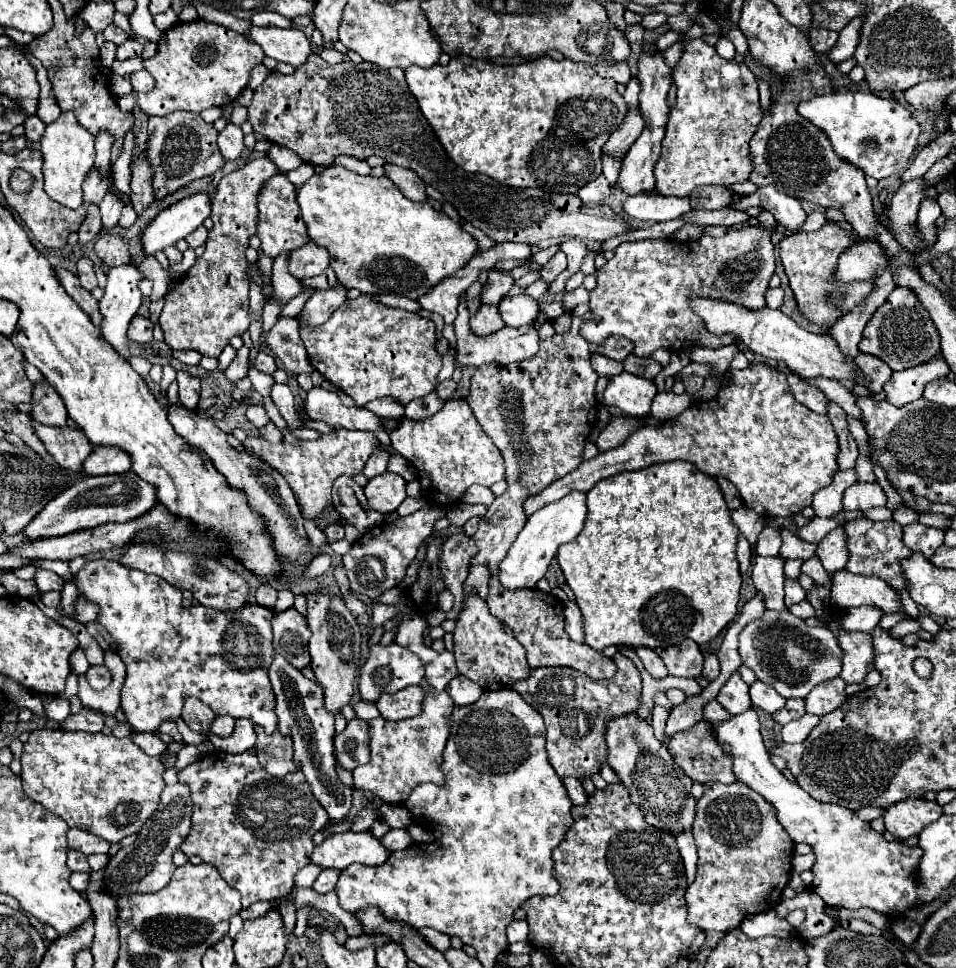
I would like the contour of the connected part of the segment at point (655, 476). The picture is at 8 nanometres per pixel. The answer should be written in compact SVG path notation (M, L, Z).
M662 462L654 464L642 470L624 470L620 474L608 476L600 480L586 496L586 506L588 514L584 520L582 532L568 544L564 544L558 550L558 564L562 568L562 574L566 578L566 584L576 596L576 604L582 610L584 616L584 634L586 634L586 644L592 646L594 650L604 650L606 646L650 646L652 650L664 650L670 646L680 644L682 640L690 638L696 644L708 644L712 642L734 618L736 618L736 604L740 598L740 586L742 586L742 576L738 570L738 560L736 560L736 538L738 538L738 526L730 518L730 510L724 502L724 496L716 484L716 480L692 466L690 462Z

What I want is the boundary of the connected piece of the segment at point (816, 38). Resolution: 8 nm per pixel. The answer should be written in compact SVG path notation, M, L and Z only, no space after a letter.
M816 28L810 30L810 44L816 52L824 54L826 50L832 48L832 42L836 42L836 32L832 30L824 30L824 28Z

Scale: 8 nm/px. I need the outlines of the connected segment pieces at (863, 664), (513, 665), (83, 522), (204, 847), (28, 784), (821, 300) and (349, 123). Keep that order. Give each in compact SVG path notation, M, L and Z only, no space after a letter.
M832 616L826 622L828 630L836 634L838 644L842 648L842 672L840 678L846 680L846 684L858 684L864 680L864 676L874 670L874 644L872 634L862 632L846 632L842 630L836 616Z
M470 592L468 598L464 598L462 610L456 618L454 656L460 674L482 686L482 690L510 688L514 682L530 674L524 646L514 638L512 630L506 624L488 612L486 602L476 592Z
M112 474L112 476L88 476L76 480L70 488L50 500L44 510L22 530L20 534L38 540L50 536L64 536L78 530L96 528L106 522L128 522L146 514L156 504L156 490L148 482L140 480L134 474Z
M254 748L242 754L216 750L182 768L178 772L178 782L190 786L192 798L192 826L180 850L188 858L200 856L204 862L214 864L220 876L240 892L244 908L260 900L272 902L286 896L294 886L294 874L308 864L310 850L314 848L314 832L320 832L328 822L328 814L314 798L304 774L294 772L286 774L284 778L270 776L260 766Z
M38 728L38 730L32 730L30 732L30 738L24 742L24 754L20 758L22 762L22 784L24 784L24 792L30 800L34 802L40 802L46 810L58 814L60 818L64 818L64 822L70 826L70 828L80 828L80 830L86 830L90 834L96 834L100 838L104 838L106 842L110 844L116 844L120 842L124 836L130 836L130 834L136 834L144 822L156 812L158 808L158 802L160 802L160 794L164 790L164 780L162 780L162 774L164 774L164 768L160 764L160 756L148 756L144 754L128 736L126 738L116 738L116 736L104 736L104 734L88 734L88 732L64 732L64 730L52 730L52 728Z
M826 222L816 232L798 232L780 242L780 260L790 280L798 310L808 322L820 328L830 330L830 326L842 314L854 310L854 306L858 306L862 298L866 298L866 294L870 294L870 290L874 288L874 278L870 278L870 282L850 282L842 290L836 290L836 262L838 256L852 246L852 242L854 236L834 222Z
M316 52L310 54L310 60L294 70L294 74L284 76L272 72L262 86L254 90L252 102L248 106L248 122L254 132L262 138L286 146L296 152L302 162L312 166L332 166L338 156L352 156L358 160L366 160L368 156L380 156L388 164L396 164L402 168L414 170L426 184L434 186L440 194L444 194L446 202L450 202L458 214L480 228L494 242L526 242L538 244L546 238L578 238L578 240L598 240L604 242L612 236L626 232L626 226L620 218L614 218L614 212L608 206L586 206L574 194L548 194L536 188L508 188L500 186L496 180L484 174L466 174L460 170L444 152L440 142L436 140L430 124L418 110L416 98L412 96L404 70L382 70L372 62L352 62L344 60L340 64L326 64Z

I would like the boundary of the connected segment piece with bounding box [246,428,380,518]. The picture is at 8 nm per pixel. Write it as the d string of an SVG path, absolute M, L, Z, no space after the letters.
M336 428L336 432L324 434L320 440L314 440L314 442L270 444L270 442L262 440L260 436L256 436L256 438L248 438L246 446L252 448L266 462L270 462L288 480L290 488L294 490L294 494L302 506L302 516L316 518L324 508L332 506L332 496L330 496L332 482L342 474L346 474L346 476L360 474L362 466L370 458L372 450L376 446L380 446L380 442L372 432Z

